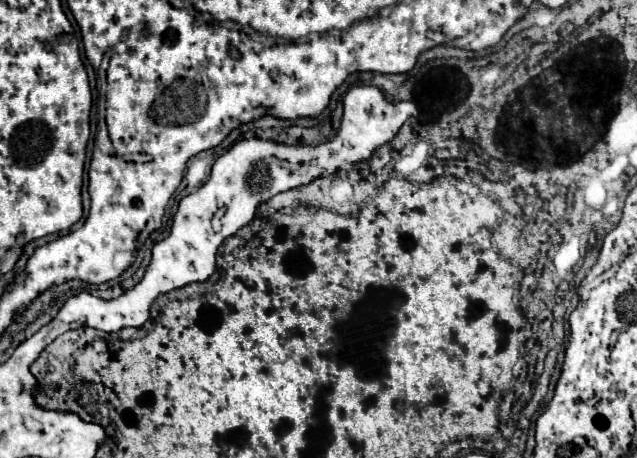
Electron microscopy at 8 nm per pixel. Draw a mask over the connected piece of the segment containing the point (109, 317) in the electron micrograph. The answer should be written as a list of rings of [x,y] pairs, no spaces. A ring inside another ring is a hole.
[[[356,85],[352,87],[346,97],[344,97],[344,115],[342,115],[342,123],[340,123],[340,131],[334,139],[330,141],[324,141],[324,143],[318,143],[318,145],[306,145],[306,143],[300,143],[300,145],[286,145],[286,143],[276,143],[276,141],[266,141],[266,139],[244,139],[244,141],[238,141],[232,149],[228,149],[222,157],[216,159],[214,163],[214,169],[210,173],[210,179],[192,195],[186,195],[180,205],[178,205],[178,211],[174,215],[174,223],[172,223],[172,231],[170,235],[162,241],[162,243],[156,243],[154,249],[152,249],[152,261],[144,273],[144,277],[128,291],[124,291],[120,297],[114,297],[114,299],[100,299],[96,295],[90,295],[86,291],[70,297],[56,313],[56,317],[46,323],[44,327],[40,327],[32,337],[28,337],[26,341],[48,341],[48,339],[56,339],[58,335],[70,331],[70,329],[78,329],[78,327],[94,327],[94,329],[100,329],[100,331],[106,331],[106,333],[114,333],[114,331],[120,331],[124,327],[142,327],[146,323],[146,319],[150,317],[150,305],[154,303],[154,299],[158,295],[164,295],[168,291],[174,291],[174,289],[180,289],[188,283],[194,283],[194,281],[206,281],[214,269],[216,269],[216,251],[218,247],[222,245],[222,241],[226,237],[232,237],[236,235],[238,229],[242,229],[244,225],[248,225],[258,209],[258,205],[270,197],[274,197],[276,193],[282,193],[282,191],[290,191],[294,187],[300,187],[300,185],[306,185],[310,183],[312,179],[320,177],[320,175],[332,175],[356,161],[364,161],[364,159],[370,159],[370,155],[374,153],[376,147],[388,143],[396,133],[398,129],[402,127],[402,123],[410,117],[410,115],[416,115],[418,109],[412,101],[390,101],[386,99],[384,91],[378,89],[378,87],[372,87],[372,85]],[[220,209],[224,209],[222,217],[220,217],[220,229],[216,231],[212,227],[212,217],[216,213],[220,213]]]

